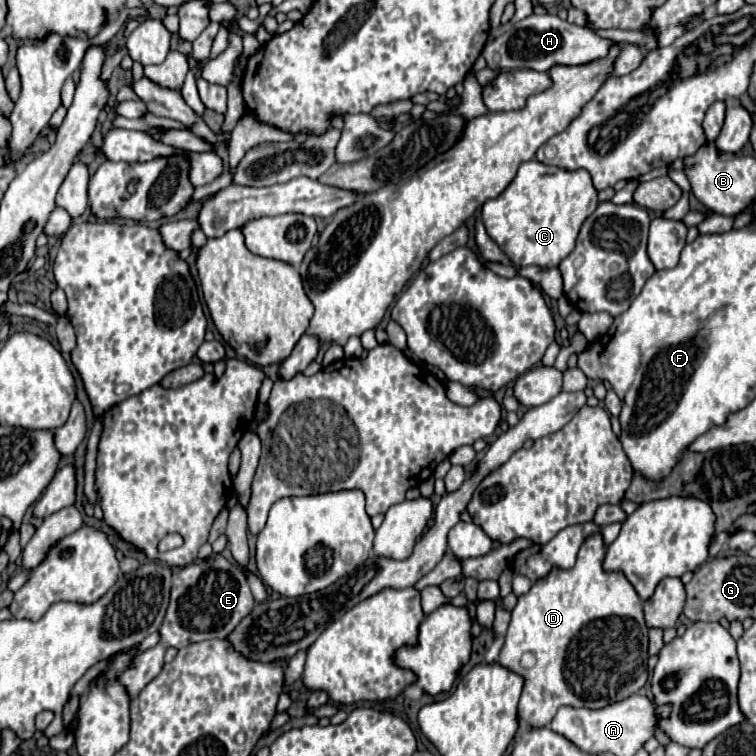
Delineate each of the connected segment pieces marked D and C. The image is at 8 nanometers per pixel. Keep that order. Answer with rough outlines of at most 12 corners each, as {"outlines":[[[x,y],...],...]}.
{"outlines":[[[572,569],[518,597],[498,663],[518,717],[600,709],[646,683],[642,601],[604,571]],[[520,165],[484,203],[516,267],[556,267],[598,207],[586,169]]]}

